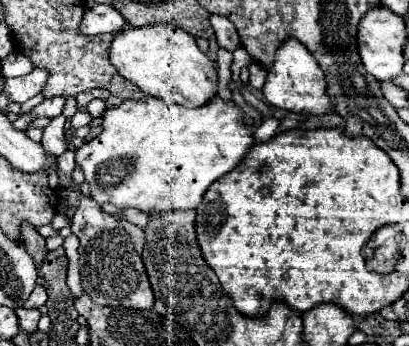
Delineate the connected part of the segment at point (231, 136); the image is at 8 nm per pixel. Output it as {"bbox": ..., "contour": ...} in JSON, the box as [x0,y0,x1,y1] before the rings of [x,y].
{"bbox":[75,97,253,215],"contour":[[[147,97],[145,101],[123,101],[119,107],[103,113],[101,127],[103,131],[95,139],[83,143],[83,147],[75,151],[75,163],[83,169],[85,181],[91,187],[91,197],[99,205],[113,203],[119,209],[133,207],[145,215],[195,209],[207,187],[235,169],[253,145],[253,127],[245,123],[243,111],[235,103],[225,103],[219,97],[199,109],[171,105],[155,97]]]}

